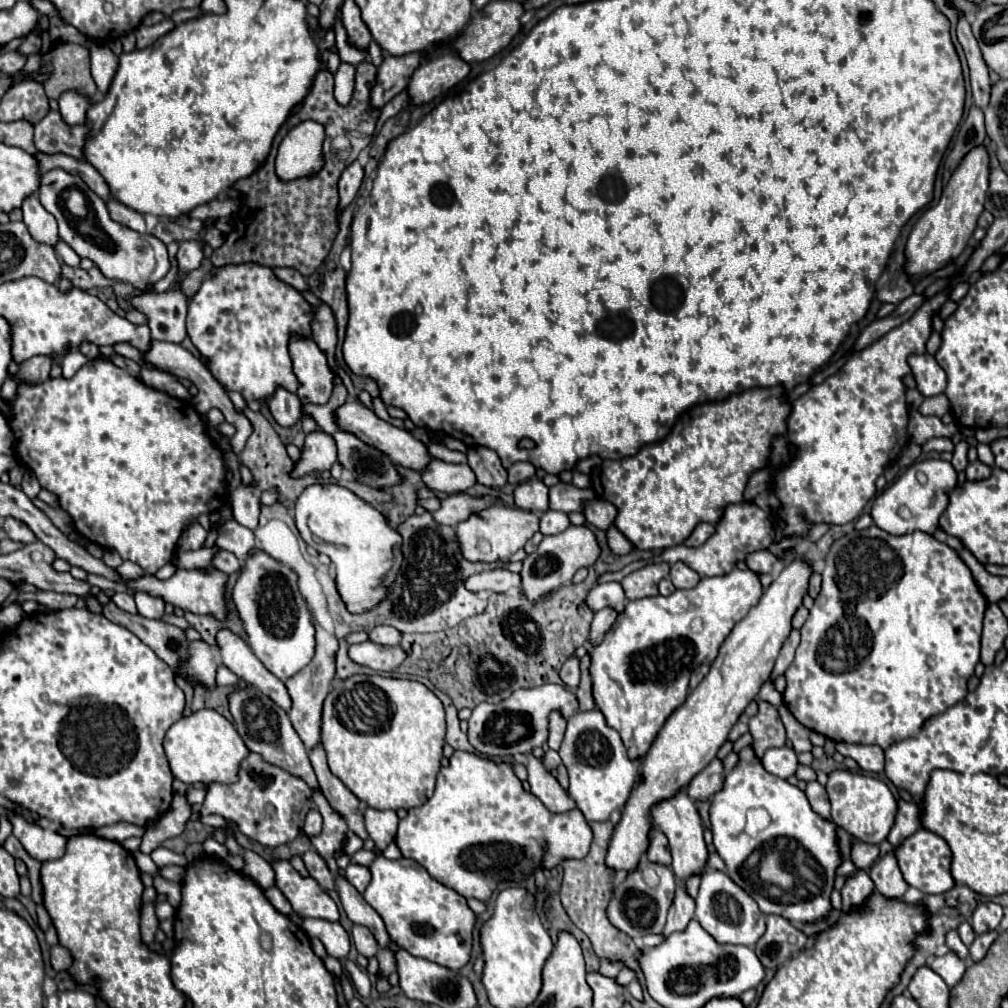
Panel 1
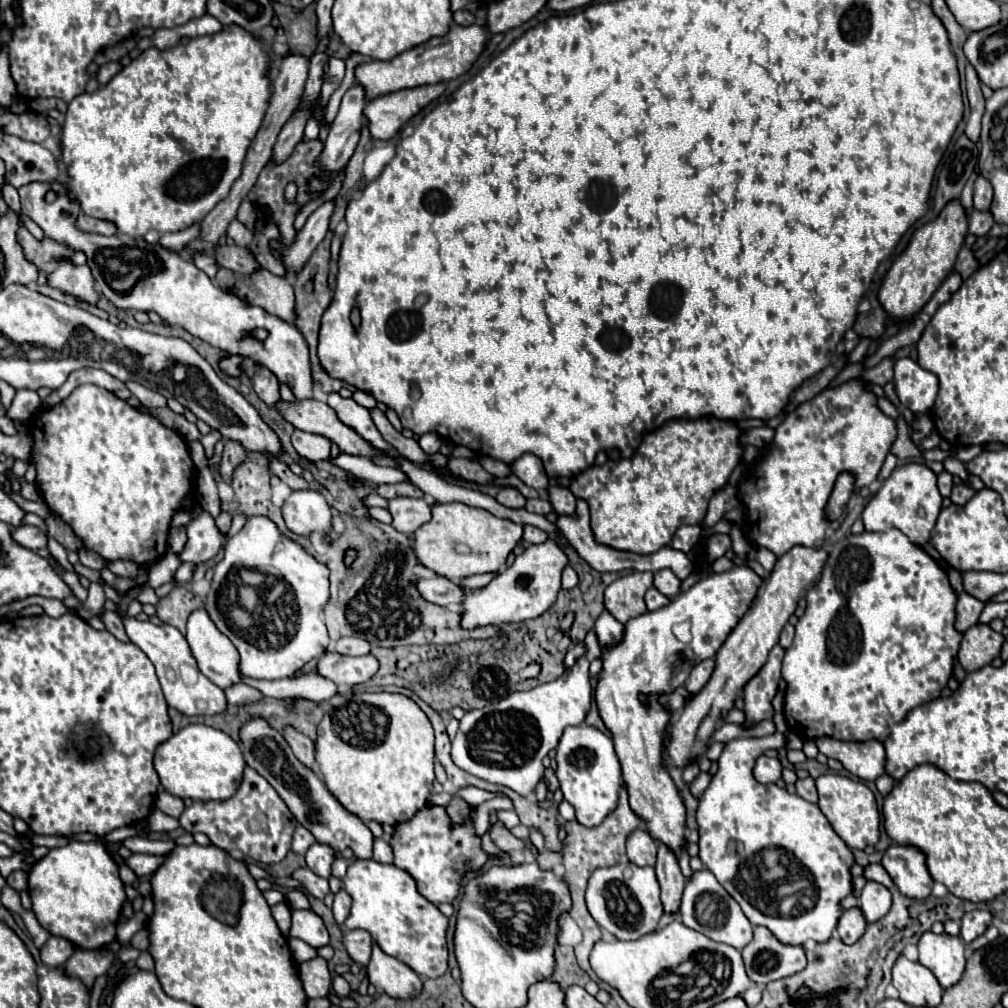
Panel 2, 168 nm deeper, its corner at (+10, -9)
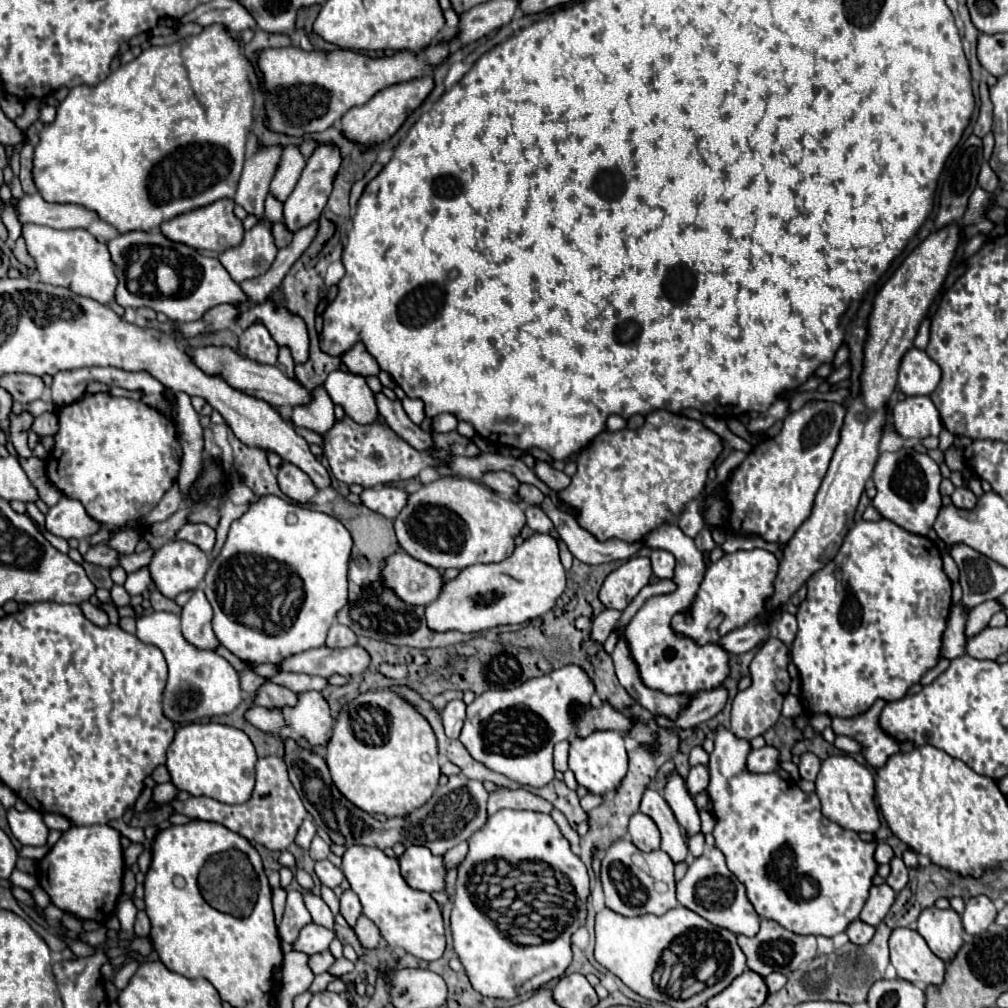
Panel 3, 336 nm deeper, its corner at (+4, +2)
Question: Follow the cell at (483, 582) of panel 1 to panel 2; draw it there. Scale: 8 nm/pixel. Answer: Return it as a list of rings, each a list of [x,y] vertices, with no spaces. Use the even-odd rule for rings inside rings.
[[[443,576],[419,578],[415,588],[423,600],[437,606],[449,606],[451,602],[459,604],[465,596],[465,590],[459,586],[459,580],[449,580]]]

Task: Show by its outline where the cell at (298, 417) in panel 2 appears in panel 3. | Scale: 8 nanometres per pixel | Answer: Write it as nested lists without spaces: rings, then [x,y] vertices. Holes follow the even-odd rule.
[[[189,347],[187,351],[191,353],[193,361],[205,373],[209,373],[209,375],[221,373],[231,387],[235,387],[235,389],[239,389],[247,395],[253,395],[257,399],[263,399],[273,407],[297,407],[297,405],[307,405],[307,403],[313,401],[311,391],[307,391],[299,381],[289,379],[287,375],[283,375],[281,369],[277,369],[273,365],[259,365],[259,363],[255,363],[255,361],[243,357],[243,355],[237,355],[229,347],[199,347],[199,349]]]

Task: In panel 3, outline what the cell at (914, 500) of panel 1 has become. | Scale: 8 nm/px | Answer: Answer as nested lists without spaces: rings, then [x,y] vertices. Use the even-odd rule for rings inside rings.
[[[903,447],[895,453],[883,453],[875,465],[873,481],[877,495],[871,503],[881,513],[881,517],[901,525],[909,533],[927,535],[931,531],[941,509],[941,473],[939,465],[927,453],[917,453],[911,447]]]

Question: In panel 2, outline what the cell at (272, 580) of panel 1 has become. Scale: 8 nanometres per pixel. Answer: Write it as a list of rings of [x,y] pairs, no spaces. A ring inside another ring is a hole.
[[[249,516],[245,526],[227,540],[225,554],[215,566],[205,608],[221,634],[225,634],[239,652],[239,672],[251,678],[279,680],[303,668],[313,658],[329,650],[329,636],[321,618],[329,602],[329,568],[315,560],[299,542],[283,536],[267,516]]]

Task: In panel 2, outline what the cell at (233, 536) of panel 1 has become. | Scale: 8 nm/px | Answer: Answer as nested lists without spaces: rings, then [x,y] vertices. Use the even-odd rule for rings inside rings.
[[[201,512],[187,526],[187,542],[183,550],[177,554],[181,562],[201,564],[217,556],[219,548],[225,544],[225,536],[217,530],[215,520],[209,512]]]

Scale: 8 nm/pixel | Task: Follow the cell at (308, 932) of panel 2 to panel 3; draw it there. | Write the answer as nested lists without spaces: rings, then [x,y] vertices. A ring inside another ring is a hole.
[[[307,923],[301,933],[299,933],[299,939],[295,941],[295,949],[297,951],[303,951],[307,955],[313,955],[313,953],[321,953],[325,949],[329,949],[329,943],[335,939],[335,931],[333,929],[327,929],[327,927],[321,927],[317,923]]]

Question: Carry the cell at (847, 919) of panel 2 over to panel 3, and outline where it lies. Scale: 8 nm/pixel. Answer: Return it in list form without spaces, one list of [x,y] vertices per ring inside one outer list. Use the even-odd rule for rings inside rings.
[[[855,919],[855,921],[847,927],[845,933],[847,933],[847,937],[849,937],[853,943],[857,943],[857,945],[865,945],[865,943],[873,937],[875,927],[863,923],[861,919]]]

